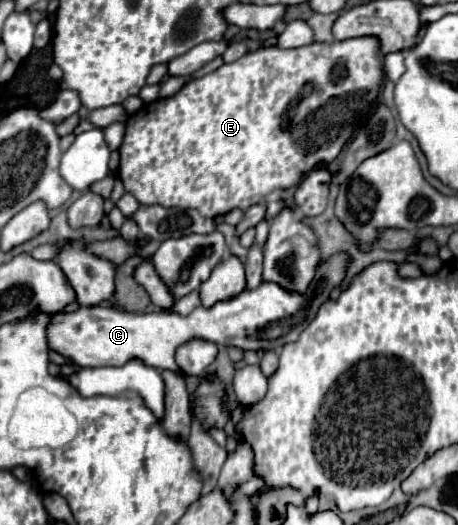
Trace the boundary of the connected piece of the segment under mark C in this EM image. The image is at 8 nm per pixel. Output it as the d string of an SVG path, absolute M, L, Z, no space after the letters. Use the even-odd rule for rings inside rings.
M335 253L335 255L331 255L329 259L323 259L321 261L321 265L317 267L317 275L315 275L315 279L313 279L313 283L309 285L309 291L305 291L305 295L297 295L297 291L285 291L285 287L277 287L277 283L261 283L257 289L245 289L241 295L237 295L237 297L233 297L233 299L229 299L229 301L221 301L221 303L215 303L213 307L197 307L193 313L189 313L189 315L179 315L179 313L167 313L167 311L161 311L161 313L129 313L129 311L123 311L123 309L117 309L117 307L111 307L111 305L107 305L107 307L79 307L79 309L75 309L75 311L71 311L71 313L53 313L53 315L49 315L49 327L47 327L47 339L49 339L49 349L51 351L57 351L57 353L61 353L65 359L71 359L75 365L79 365L79 367L119 367L119 365L123 365L123 363L127 363L129 359L133 359L133 357L137 357L137 359L143 359L147 365L151 365L151 367L155 367L155 369L169 369L169 371L173 371L173 373L177 373L177 375L181 375L181 377L185 377L183 373L181 373L181 369L177 367L177 363L175 363L175 349L179 347L179 345L183 345L185 341L189 341L189 339L207 339L207 341L213 341L213 343L217 343L217 345L225 345L225 347L239 347L239 349L253 349L253 351L257 351L257 349L275 349L275 347L279 347L281 343L285 345L285 343L291 343L291 341L297 341L297 337L299 337L299 333L309 325L309 321L317 315L317 311L319 311L319 307L321 307L321 303L325 303L327 299L329 299L329 293L331 293L331 289L335 289L335 287L339 287L341 283L343 283L343 279L345 279L345 275L347 275L347 267L349 267L349 255L347 253ZM297 311L299 311L299 327L295 325L293 327L293 323L289 323L289 321L293 321L295 317L297 317ZM277 321L283 321L283 323L289 323L289 327L287 327L287 331L283 333L283 337L279 337L279 339L263 339L263 337L259 337L259 333L265 329L265 327L269 327L271 323L277 323Z

